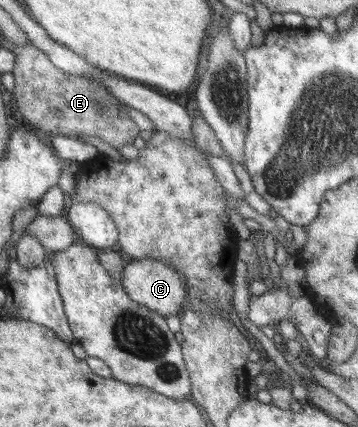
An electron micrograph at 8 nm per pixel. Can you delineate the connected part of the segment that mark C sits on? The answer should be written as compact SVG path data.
M155 259L132 260L122 272L121 284L125 286L126 293L142 307L155 311L162 317L180 315L180 307L183 307L184 299L187 296L187 285L184 278L164 261Z

